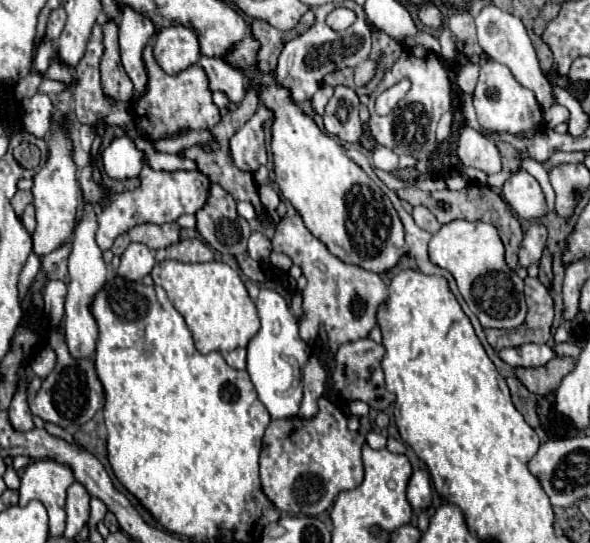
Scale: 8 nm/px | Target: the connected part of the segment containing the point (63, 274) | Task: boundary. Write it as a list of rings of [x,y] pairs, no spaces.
[[[63,243],[61,247],[57,247],[55,251],[51,251],[49,255],[45,255],[41,259],[41,265],[47,273],[47,279],[61,279],[65,283],[69,283],[69,273],[67,273],[67,259],[71,253],[71,243]]]

